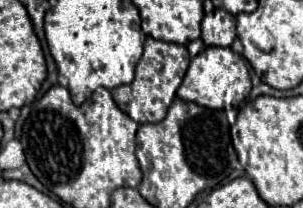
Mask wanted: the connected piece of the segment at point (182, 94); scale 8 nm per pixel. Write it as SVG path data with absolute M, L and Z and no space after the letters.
M206 47L190 61L190 67L176 95L184 101L192 101L208 109L226 109L226 105L238 107L250 95L250 89L250 75L244 59L238 53L234 53L230 47Z

